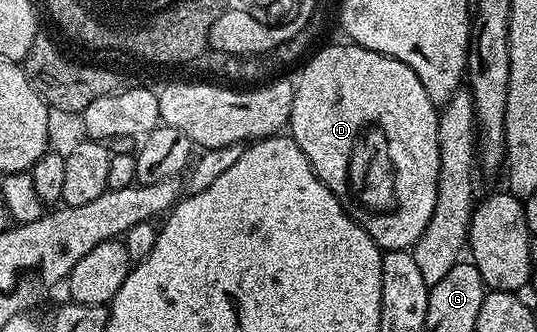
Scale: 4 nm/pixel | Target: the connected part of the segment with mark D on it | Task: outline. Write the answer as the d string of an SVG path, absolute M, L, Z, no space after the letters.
M345 44L324 46L297 70L288 133L304 151L314 174L338 196L346 214L368 231L379 249L413 250L420 235L424 235L424 227L428 227L428 219L432 219L432 211L436 211L440 109L428 99L428 91L424 91L424 83L420 83L412 67L374 49Z

